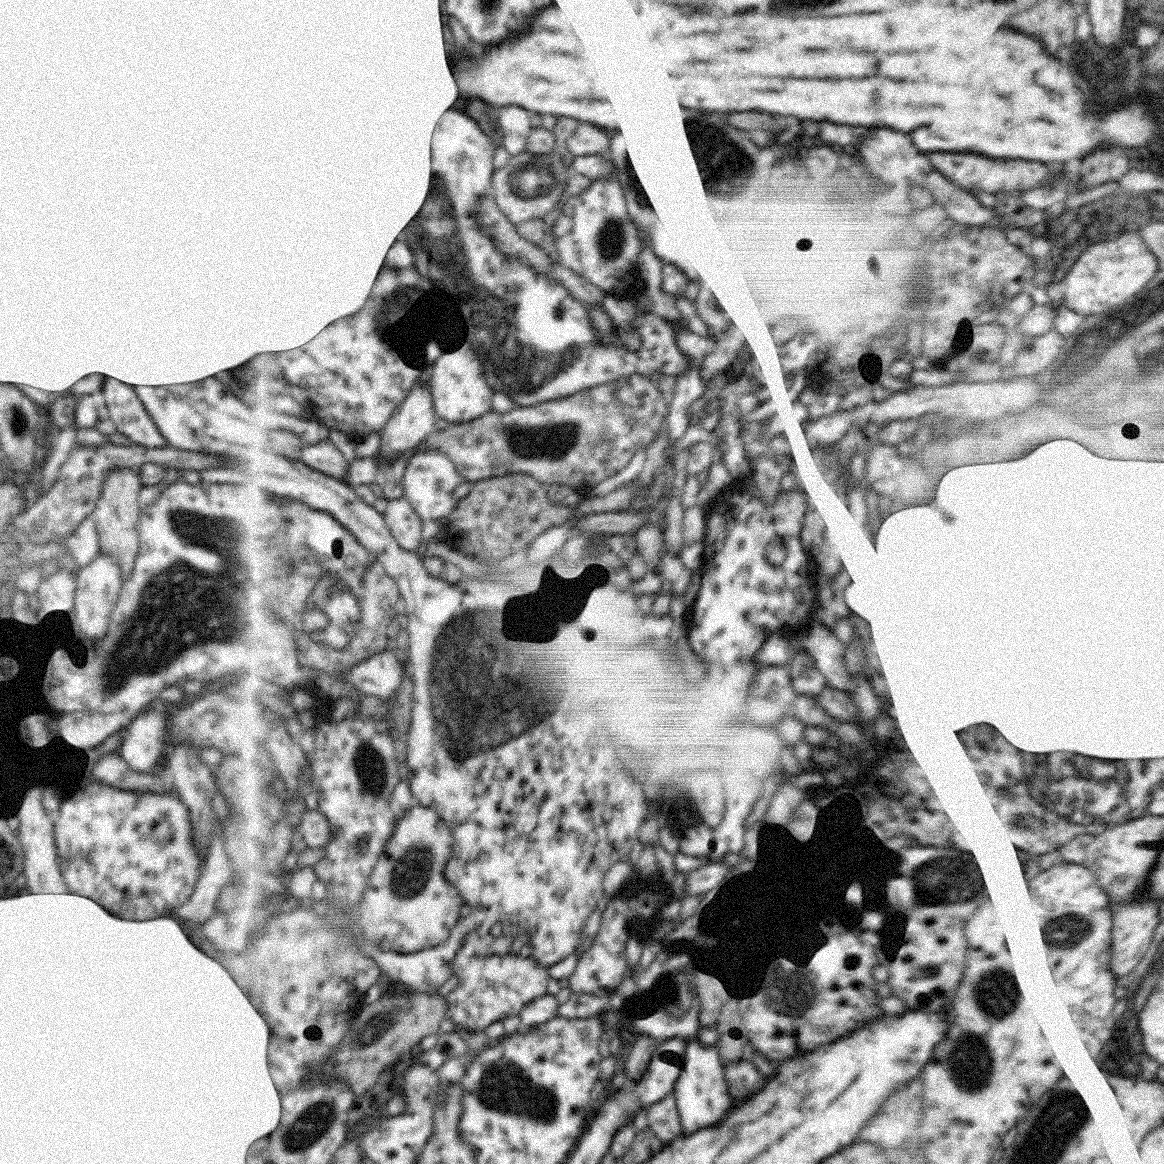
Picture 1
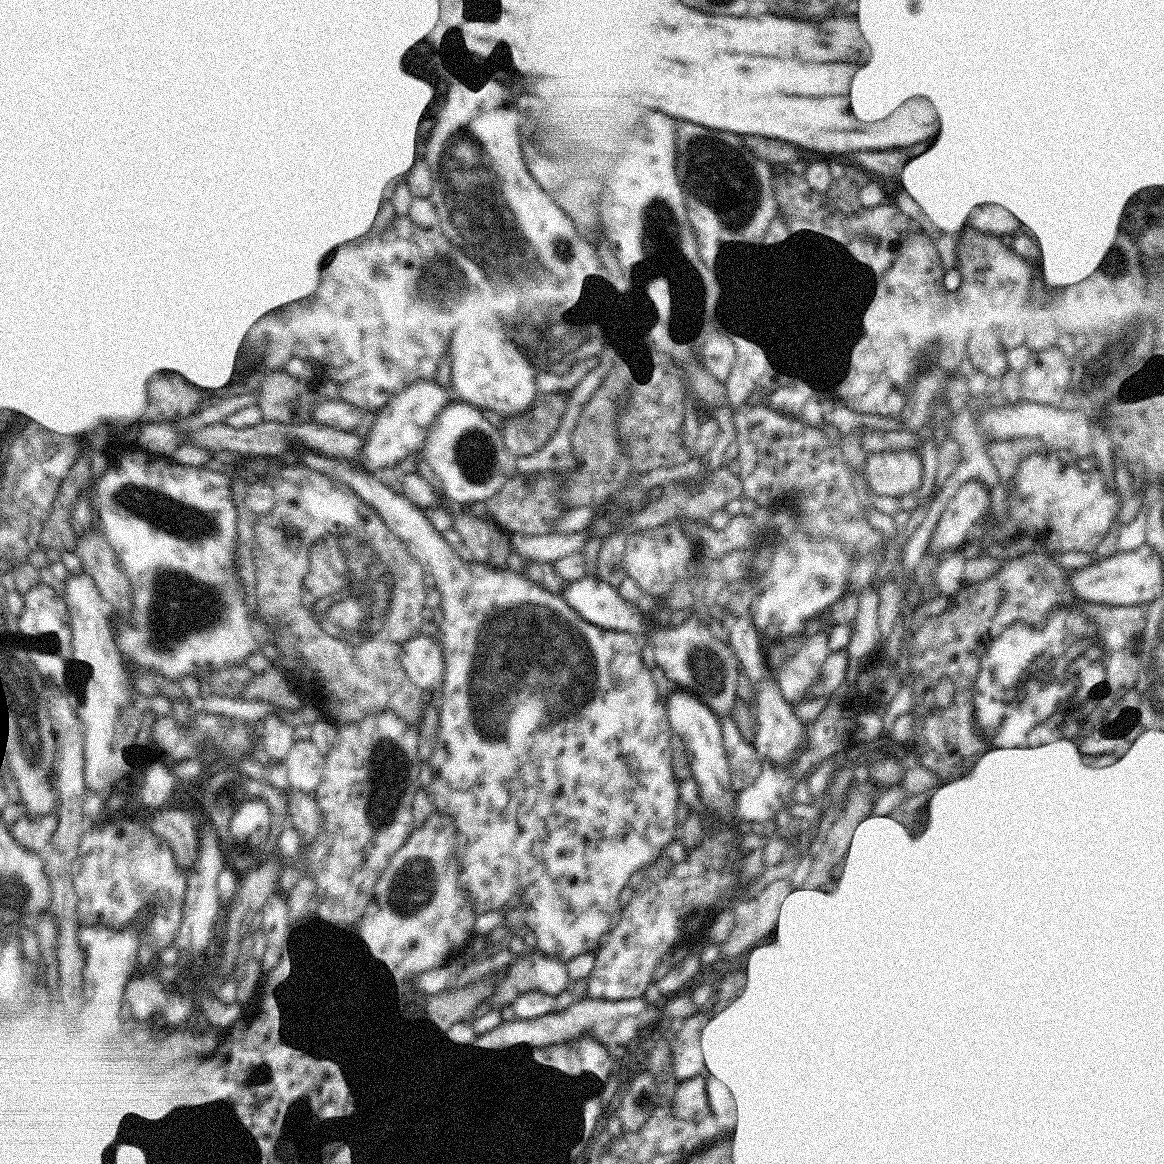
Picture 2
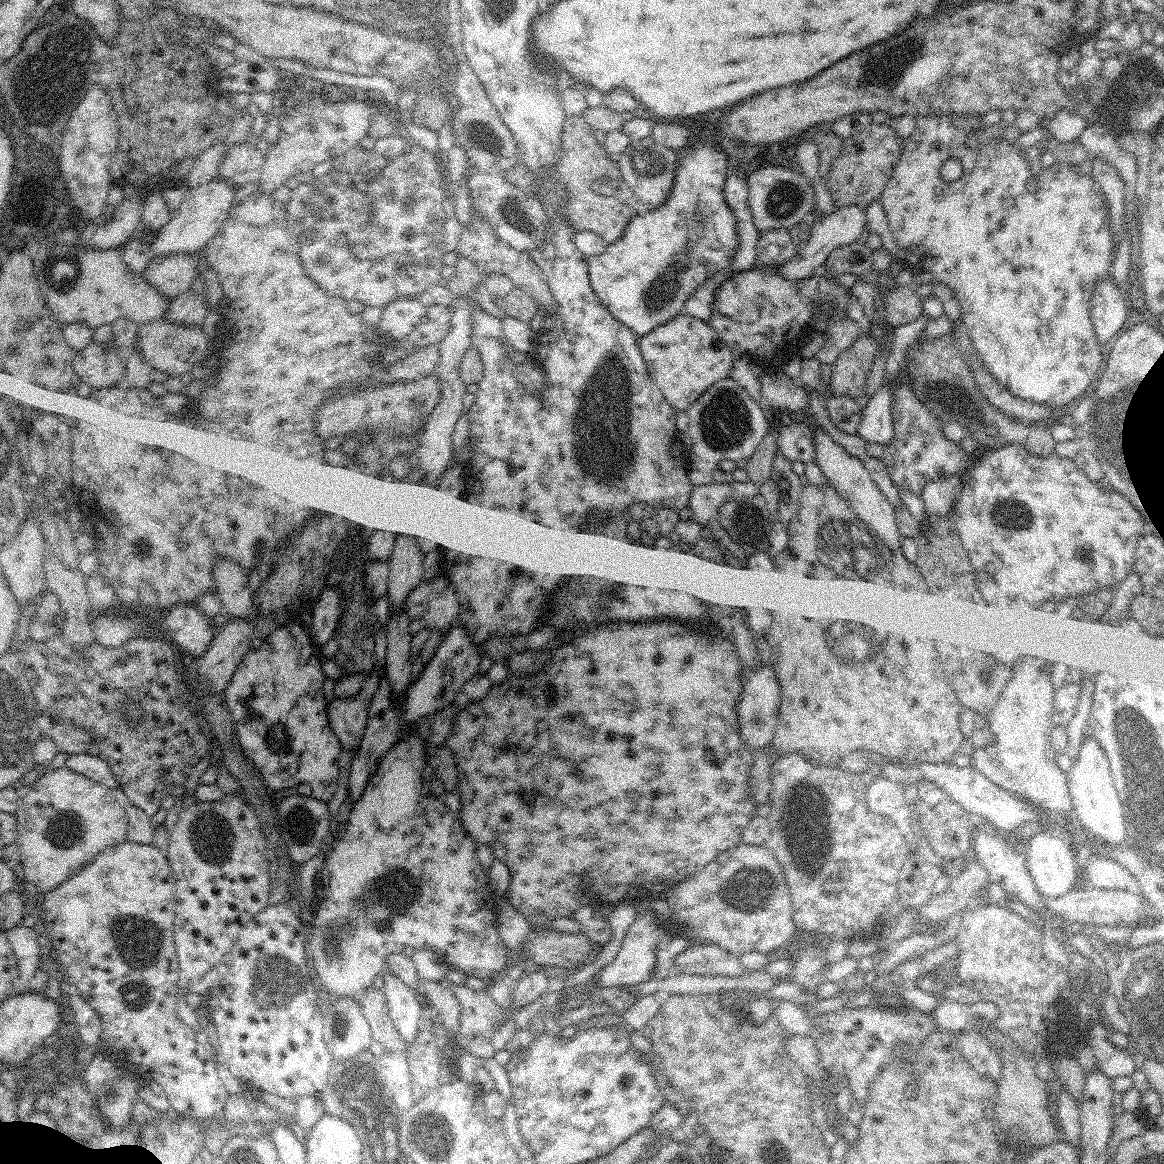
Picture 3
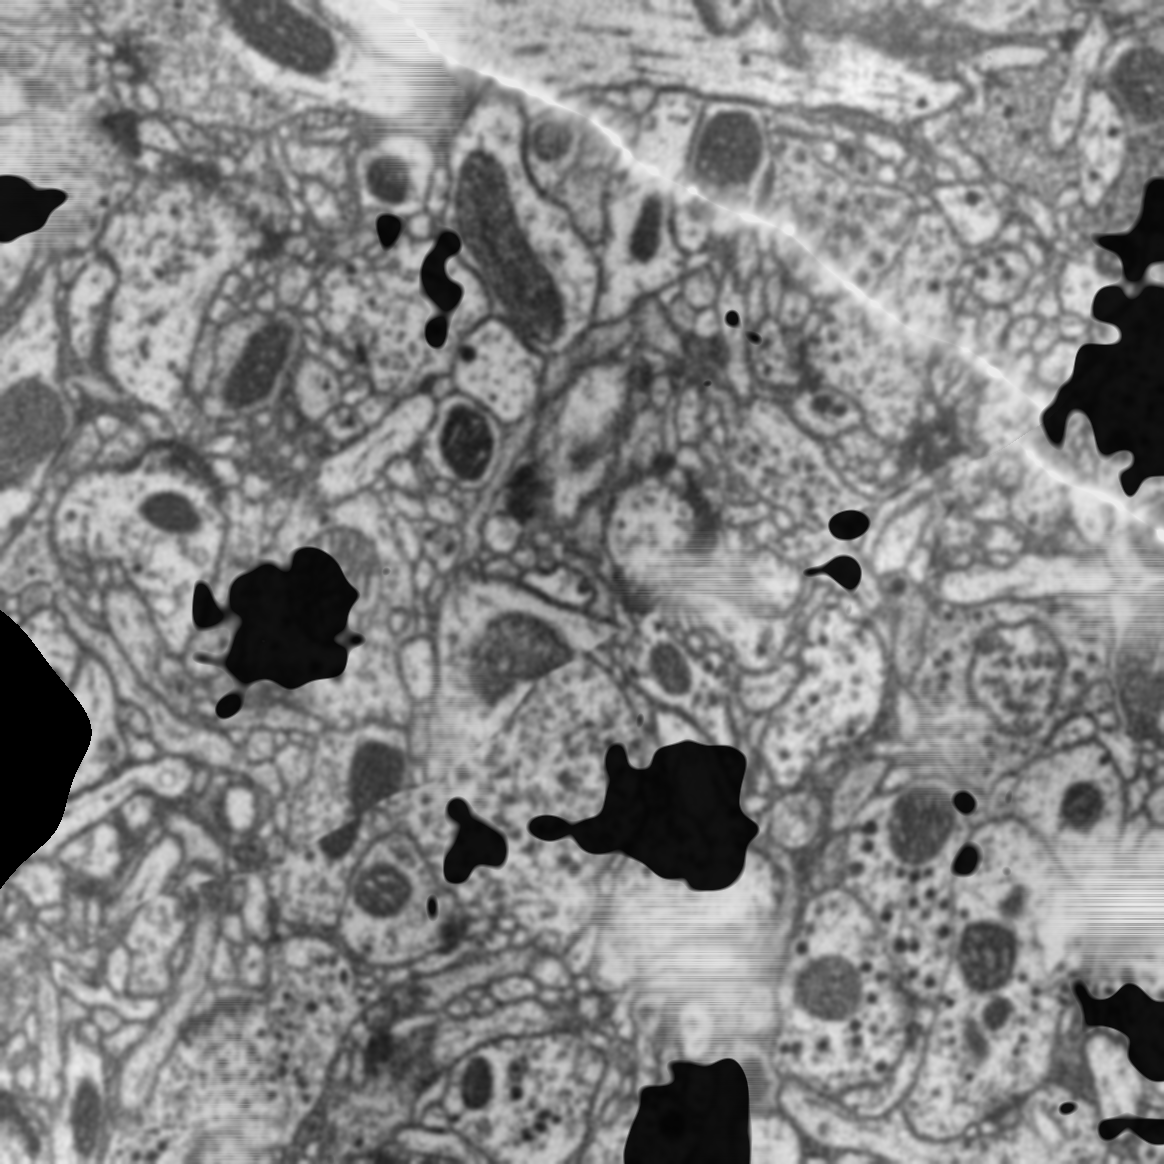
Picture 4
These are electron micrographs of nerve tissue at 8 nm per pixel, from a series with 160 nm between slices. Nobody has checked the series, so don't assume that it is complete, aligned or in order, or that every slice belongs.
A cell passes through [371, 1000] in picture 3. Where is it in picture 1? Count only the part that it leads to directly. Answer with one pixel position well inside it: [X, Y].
[709, 985]

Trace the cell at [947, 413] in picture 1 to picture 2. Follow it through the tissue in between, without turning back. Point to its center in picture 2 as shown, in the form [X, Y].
[1057, 428]

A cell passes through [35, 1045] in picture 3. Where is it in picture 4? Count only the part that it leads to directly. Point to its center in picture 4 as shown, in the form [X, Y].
[1115, 1078]

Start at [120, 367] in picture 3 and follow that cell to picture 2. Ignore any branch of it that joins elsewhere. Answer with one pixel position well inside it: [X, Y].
[1045, 379]

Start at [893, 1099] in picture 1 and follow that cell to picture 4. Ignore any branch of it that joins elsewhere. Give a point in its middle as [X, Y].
[875, 1100]

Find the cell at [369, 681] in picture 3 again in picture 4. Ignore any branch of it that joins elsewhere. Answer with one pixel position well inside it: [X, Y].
[758, 691]

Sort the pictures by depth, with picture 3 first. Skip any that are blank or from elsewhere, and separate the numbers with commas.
3, 4, 2, 1

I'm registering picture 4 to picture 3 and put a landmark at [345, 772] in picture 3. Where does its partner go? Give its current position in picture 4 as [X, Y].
[755, 759]

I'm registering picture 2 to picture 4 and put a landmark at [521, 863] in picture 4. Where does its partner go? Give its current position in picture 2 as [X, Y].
[543, 873]

